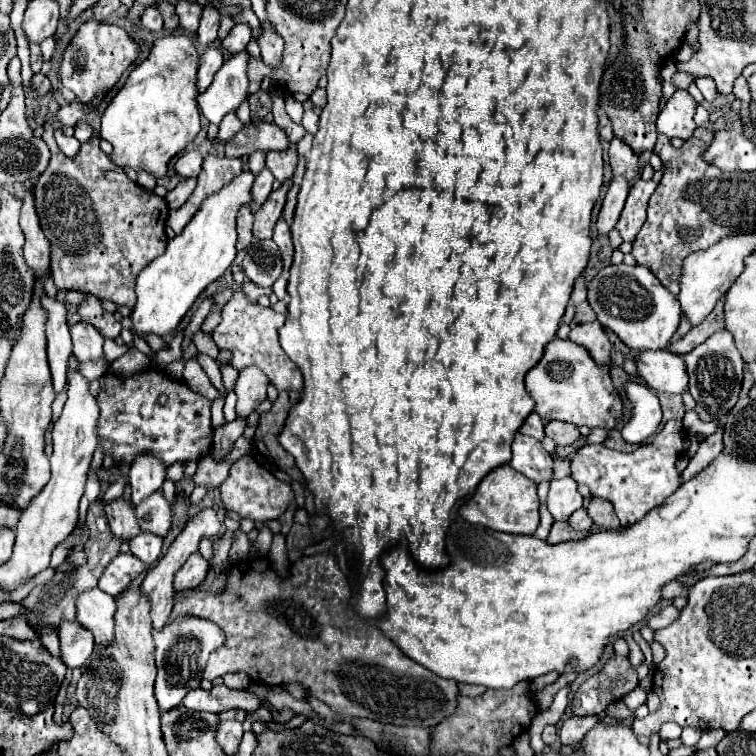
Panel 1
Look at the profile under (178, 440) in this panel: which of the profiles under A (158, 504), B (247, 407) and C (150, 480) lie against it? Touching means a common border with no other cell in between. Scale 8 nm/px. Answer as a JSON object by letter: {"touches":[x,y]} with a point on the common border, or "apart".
{"A":"apart","B":"apart","C":{"touches":[151,455]}}

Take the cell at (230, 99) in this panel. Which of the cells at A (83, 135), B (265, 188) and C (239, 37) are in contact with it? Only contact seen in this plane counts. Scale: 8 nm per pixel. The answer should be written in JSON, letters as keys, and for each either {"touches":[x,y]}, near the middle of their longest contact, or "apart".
{"A":"apart","B":"apart","C":{"touches":[235,53]}}

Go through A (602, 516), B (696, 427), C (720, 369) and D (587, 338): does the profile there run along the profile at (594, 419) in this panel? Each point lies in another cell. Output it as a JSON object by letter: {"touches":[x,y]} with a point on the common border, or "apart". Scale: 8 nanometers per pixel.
{"A":"apart","B":"apart","C":"apart","D":{"touches":[588,352]}}

